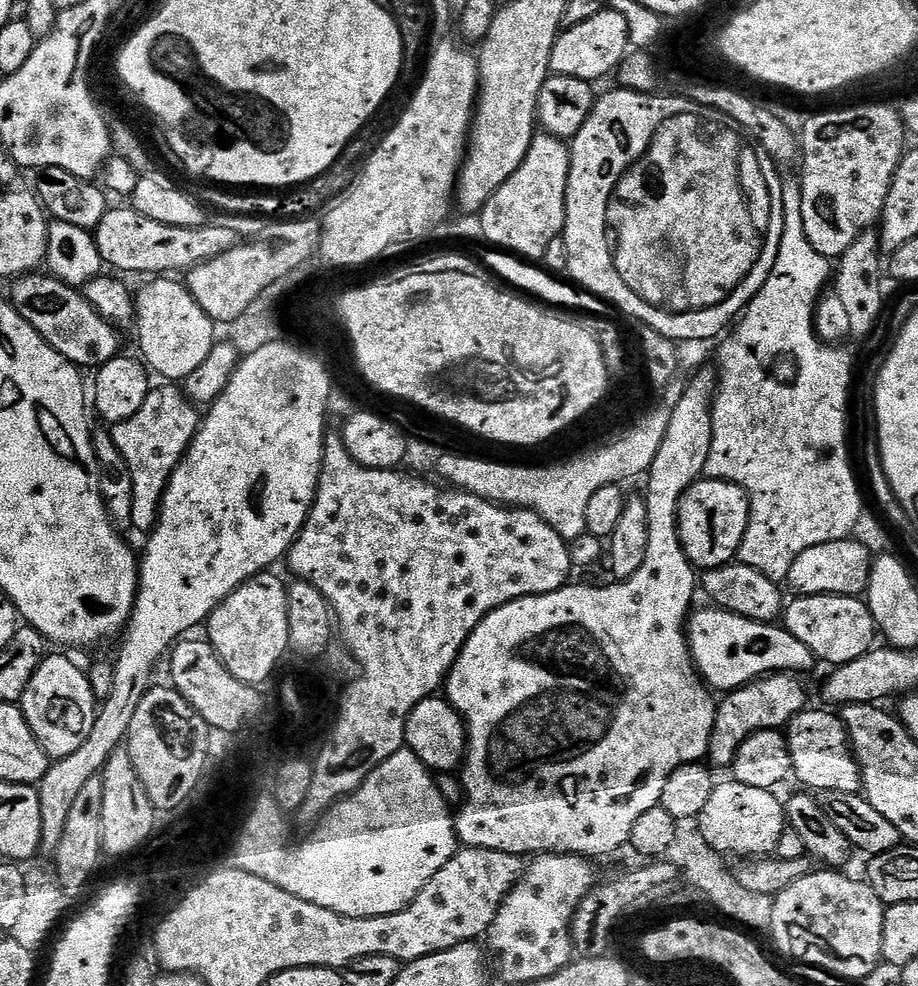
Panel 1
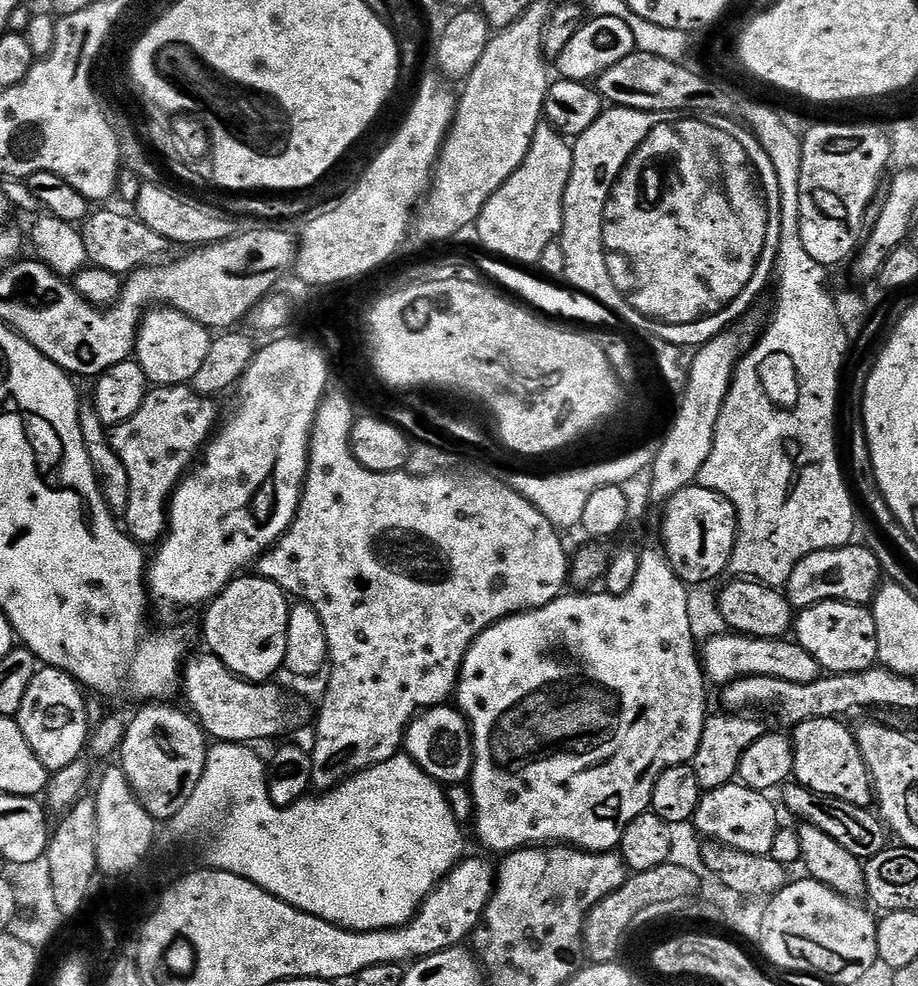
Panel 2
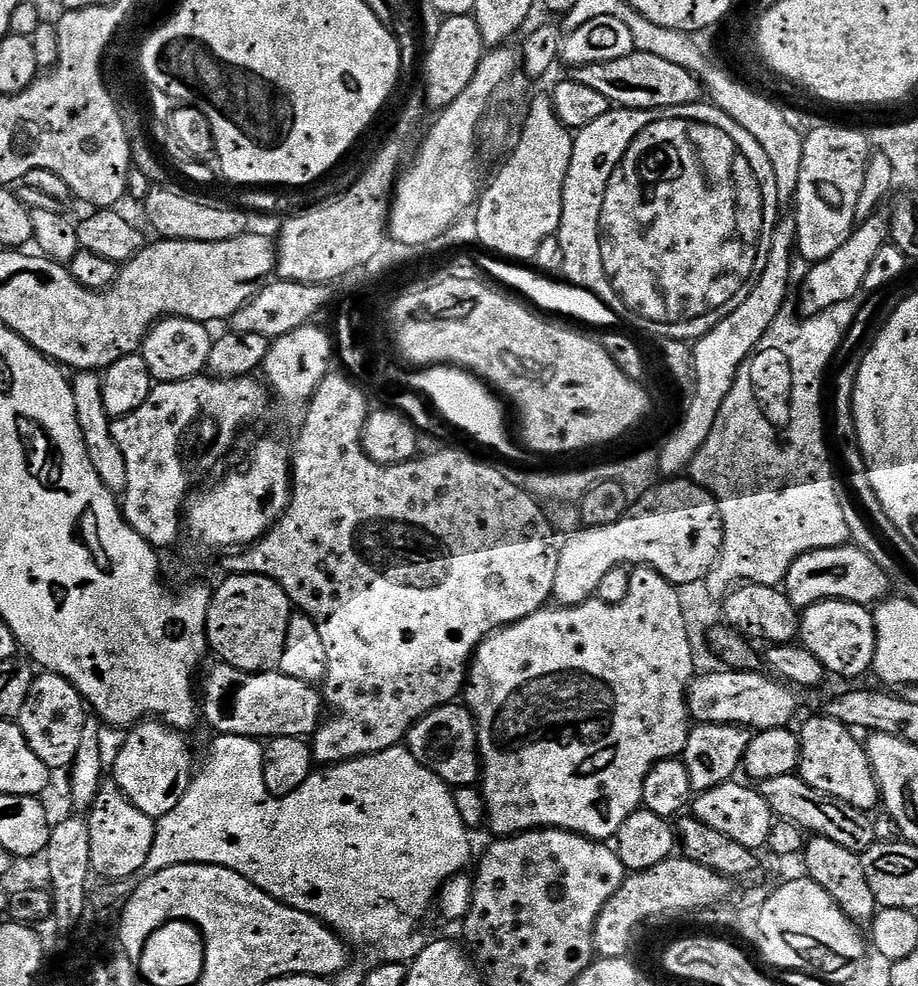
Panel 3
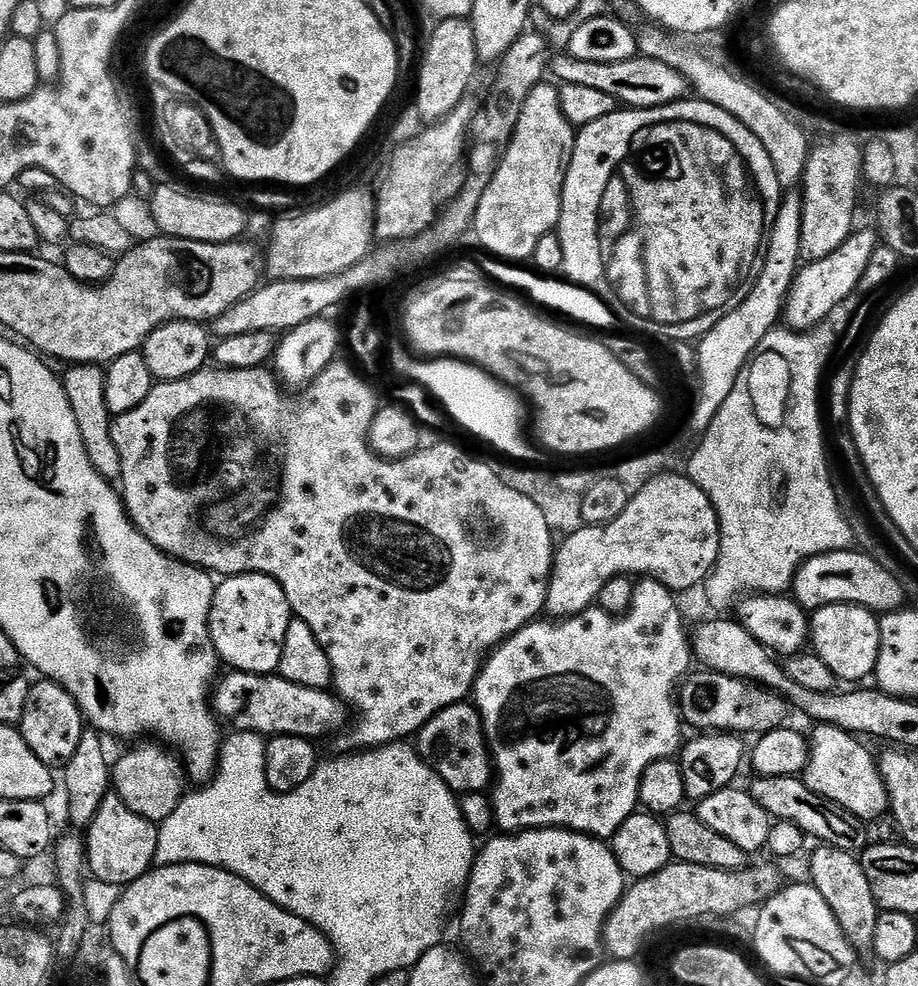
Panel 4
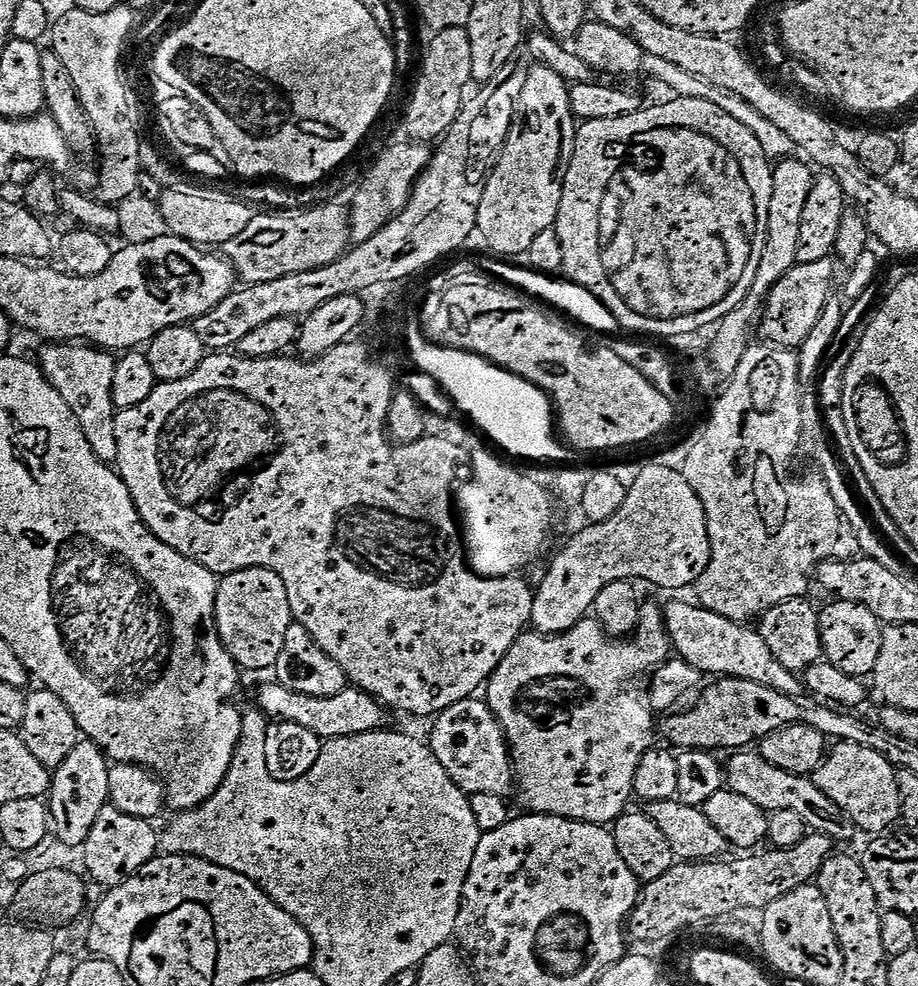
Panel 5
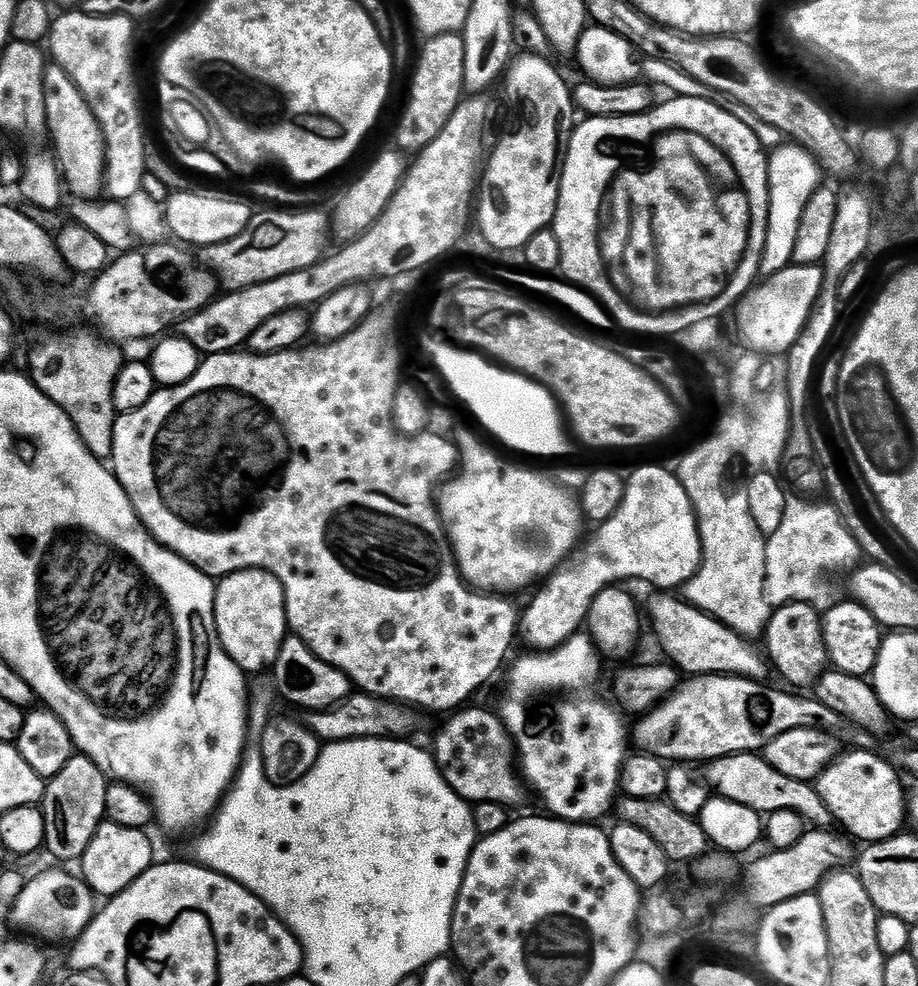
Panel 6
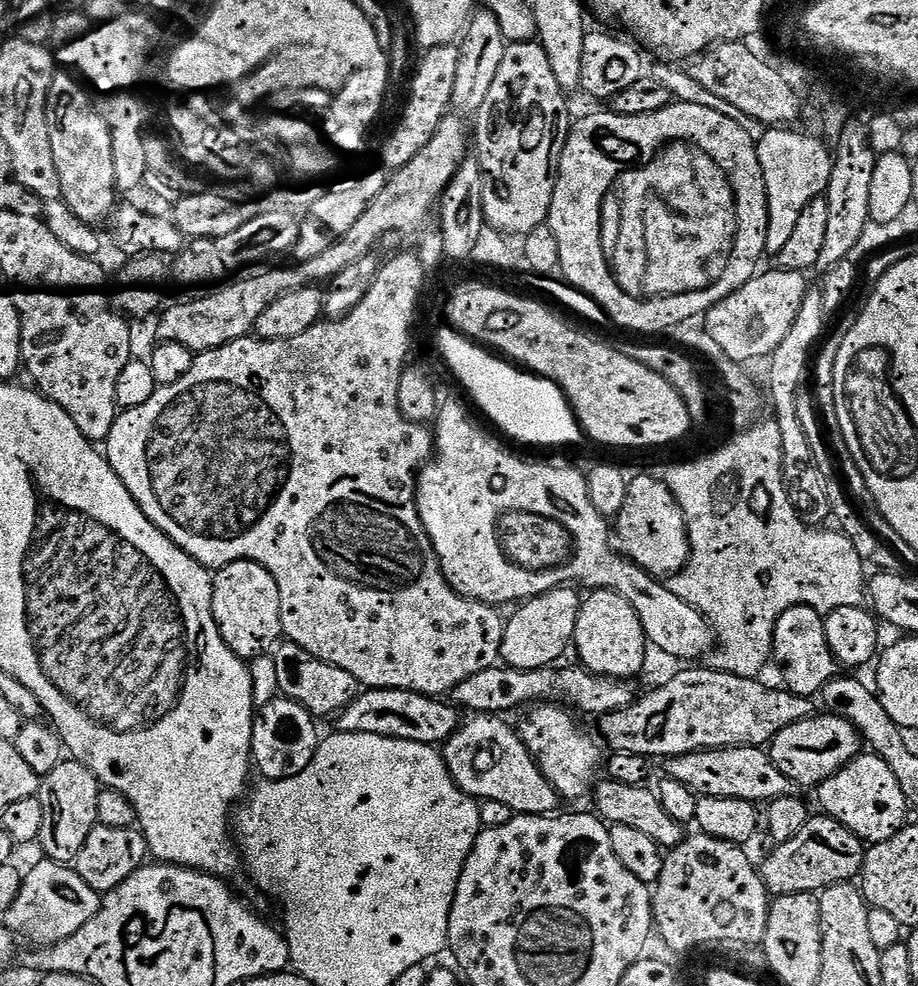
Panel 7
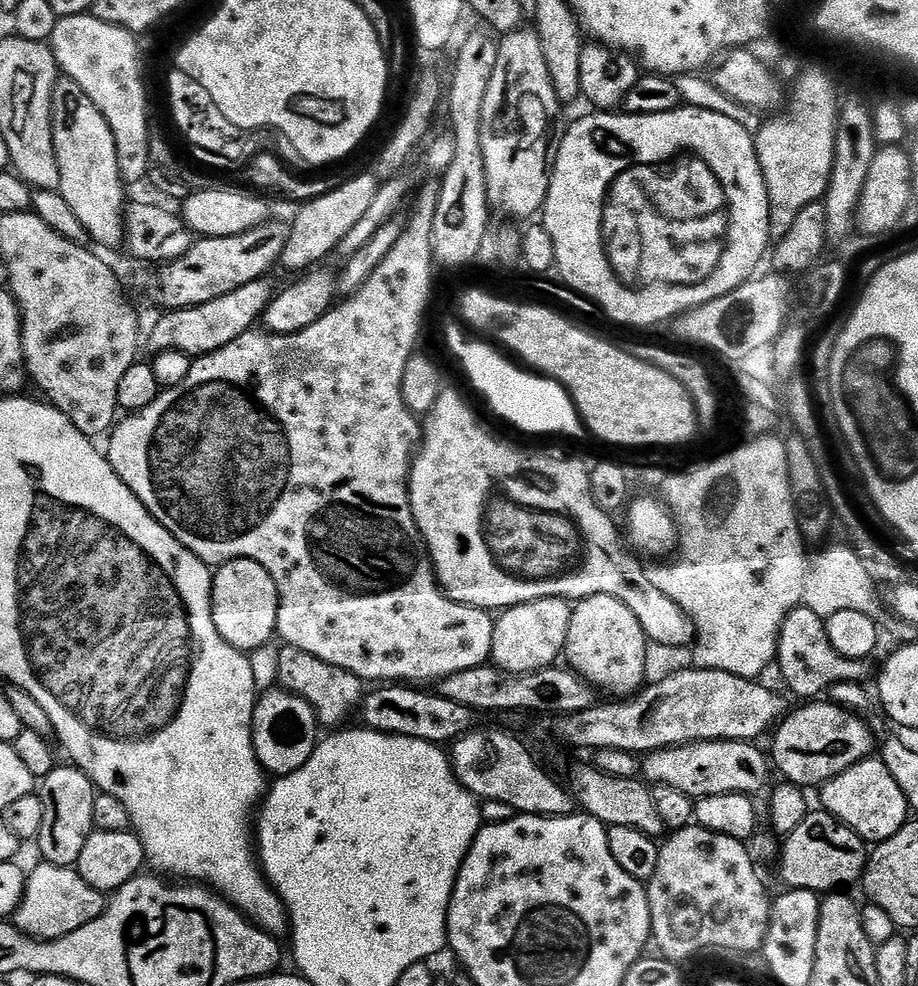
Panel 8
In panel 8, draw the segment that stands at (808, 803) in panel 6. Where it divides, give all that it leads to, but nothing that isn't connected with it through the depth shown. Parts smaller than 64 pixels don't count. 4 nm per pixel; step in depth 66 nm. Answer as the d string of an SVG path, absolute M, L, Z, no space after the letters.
M699 740L676 748L659 748L642 760L642 776L649 785L664 785L691 798L714 794L757 794L767 789L770 760L747 740Z

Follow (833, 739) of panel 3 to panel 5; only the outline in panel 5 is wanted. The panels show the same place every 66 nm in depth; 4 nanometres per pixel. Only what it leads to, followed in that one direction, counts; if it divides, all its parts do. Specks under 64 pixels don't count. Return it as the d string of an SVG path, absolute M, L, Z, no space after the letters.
M837 743L814 773L818 790L848 816L861 833L884 832L902 816L900 782L897 769L885 756L857 744Z

